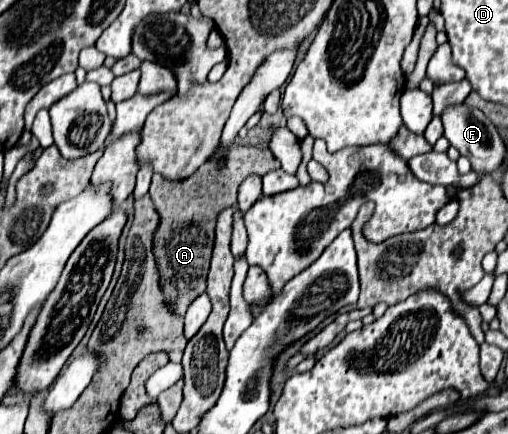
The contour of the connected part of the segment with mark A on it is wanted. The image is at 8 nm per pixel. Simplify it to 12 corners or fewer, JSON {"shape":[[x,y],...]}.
{"shape":[[232,142],[194,176],[152,176],[166,302],[184,314],[206,290],[218,214],[244,178],[280,168]]}

